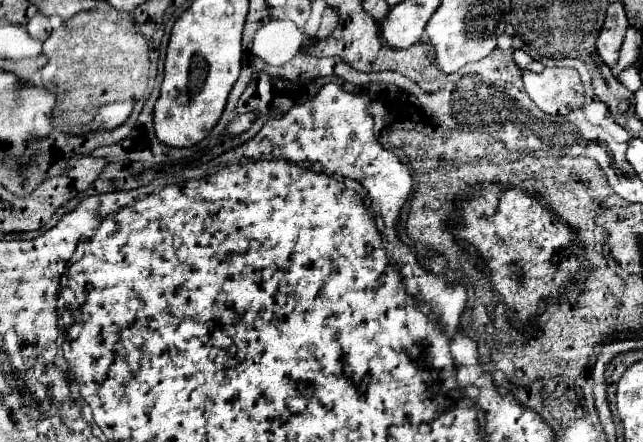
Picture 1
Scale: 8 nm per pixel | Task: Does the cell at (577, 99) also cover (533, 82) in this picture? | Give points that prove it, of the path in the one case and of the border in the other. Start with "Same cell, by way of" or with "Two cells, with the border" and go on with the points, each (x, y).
Same cell, by way of (566, 90)

